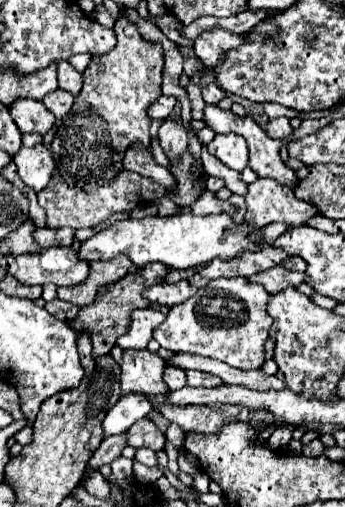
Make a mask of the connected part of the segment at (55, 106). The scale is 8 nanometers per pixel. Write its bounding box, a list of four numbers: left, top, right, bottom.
[41,90,75,118]

